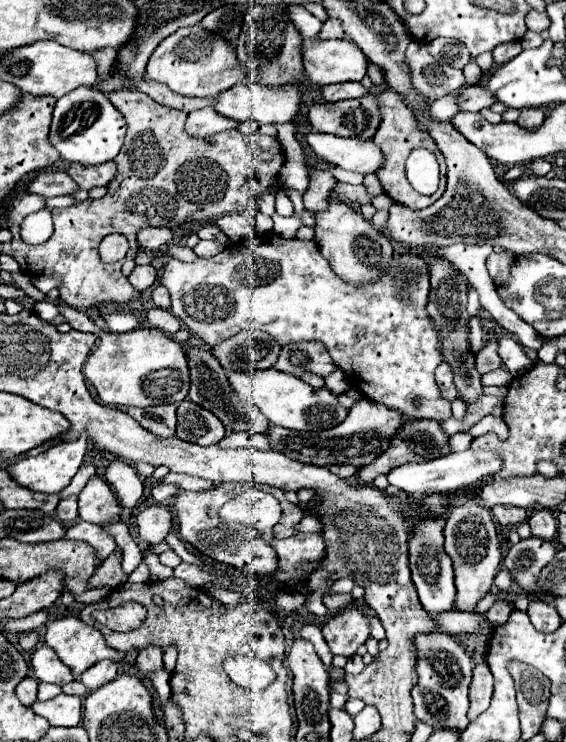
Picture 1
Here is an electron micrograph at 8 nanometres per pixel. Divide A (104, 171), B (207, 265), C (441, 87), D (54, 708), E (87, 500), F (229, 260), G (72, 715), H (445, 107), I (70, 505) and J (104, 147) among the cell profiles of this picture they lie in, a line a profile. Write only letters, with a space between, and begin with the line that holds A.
A
B F
C
D G
E
H
I
J

